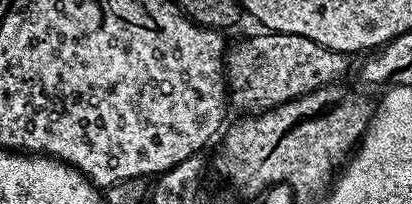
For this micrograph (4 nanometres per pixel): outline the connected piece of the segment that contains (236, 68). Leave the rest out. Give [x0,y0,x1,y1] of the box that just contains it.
[224,31,351,114]

